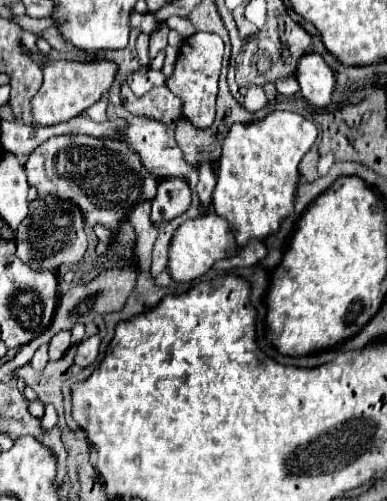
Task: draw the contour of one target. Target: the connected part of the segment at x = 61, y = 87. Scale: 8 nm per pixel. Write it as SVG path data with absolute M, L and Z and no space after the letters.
M46 59L44 83L32 99L32 117L38 125L56 125L70 121L72 117L86 111L90 105L108 95L110 85L116 75L116 65L112 61L64 61L64 59Z

